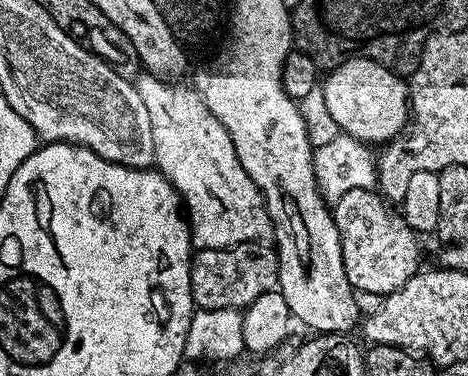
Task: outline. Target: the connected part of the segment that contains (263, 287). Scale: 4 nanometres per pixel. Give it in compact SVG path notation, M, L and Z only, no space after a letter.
M251 242L231 248L199 248L190 257L190 293L195 309L245 310L260 294L278 286L278 253L269 243Z

